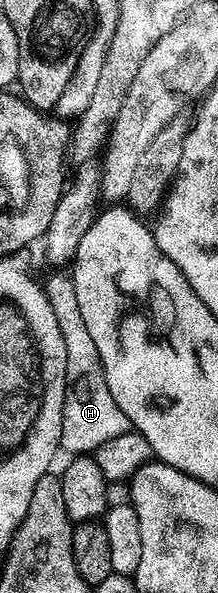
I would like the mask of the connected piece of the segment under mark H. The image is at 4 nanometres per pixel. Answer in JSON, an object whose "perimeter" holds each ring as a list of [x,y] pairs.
{"perimeter":[[[62,271],[53,273],[56,274],[44,281],[44,288],[52,315],[56,317],[56,327],[64,337],[66,352],[66,394],[58,444],[65,452],[67,449],[67,454],[90,455],[108,439],[116,439],[118,435],[131,432],[132,426],[128,415],[124,415],[124,411],[116,407],[116,399],[112,399],[96,343],[92,343],[92,335],[88,335],[88,327],[84,327],[84,319],[80,316],[73,276],[66,274],[65,277]]]}

